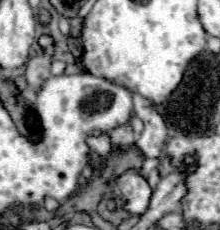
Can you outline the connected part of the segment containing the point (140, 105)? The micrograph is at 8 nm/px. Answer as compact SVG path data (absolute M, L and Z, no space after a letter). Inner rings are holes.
M135 93L133 105L137 117L145 123L143 133L137 137L137 147L145 153L145 157L159 157L167 141L167 125L155 105L143 95Z

